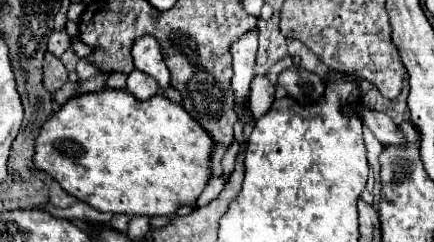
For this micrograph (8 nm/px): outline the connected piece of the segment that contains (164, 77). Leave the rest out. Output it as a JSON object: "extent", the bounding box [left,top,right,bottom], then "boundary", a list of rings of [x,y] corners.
{"extent":[132,35,170,89],"boundary":[[[144,35],[134,43],[132,57],[138,71],[154,77],[162,89],[170,87],[170,71],[162,59],[158,41],[153,35]]]}

